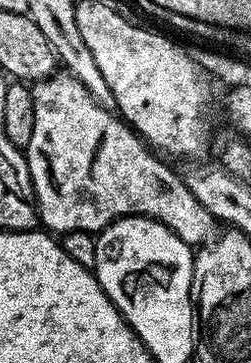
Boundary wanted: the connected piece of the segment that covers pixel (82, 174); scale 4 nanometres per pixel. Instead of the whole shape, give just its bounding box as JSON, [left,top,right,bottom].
[25,70,217,246]

